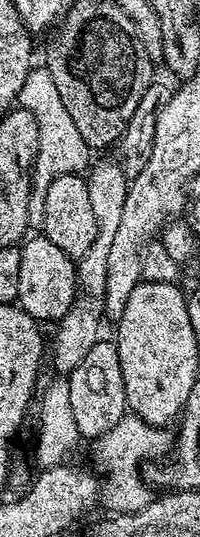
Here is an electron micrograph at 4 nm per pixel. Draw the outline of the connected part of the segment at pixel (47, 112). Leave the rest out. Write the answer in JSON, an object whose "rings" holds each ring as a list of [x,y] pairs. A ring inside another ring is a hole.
{"rings":[[[34,66],[24,80],[17,101],[19,105],[28,110],[36,118],[39,130],[39,145],[32,167],[32,188],[28,204],[29,229],[34,232],[41,231],[44,224],[45,199],[48,189],[56,178],[83,173],[90,164],[88,155],[90,149],[80,135],[80,130],[68,115],[64,102],[57,93],[56,82],[51,72],[45,66]]]}

